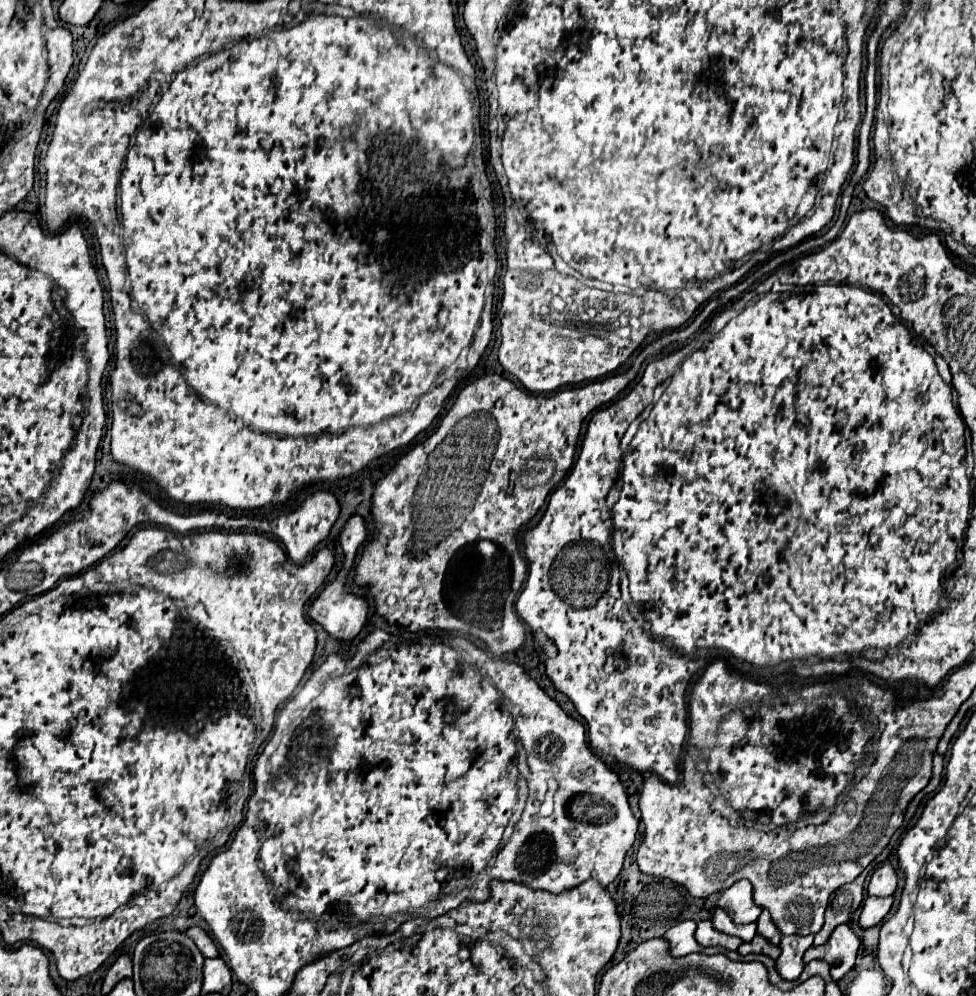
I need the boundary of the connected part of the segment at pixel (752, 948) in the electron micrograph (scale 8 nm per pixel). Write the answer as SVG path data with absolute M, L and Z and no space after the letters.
M756 934L752 942L740 944L738 954L742 954L742 956L746 956L746 954L766 954L772 960L776 960L780 956L780 948L774 946L774 944L768 944L768 940L764 940L760 934Z

